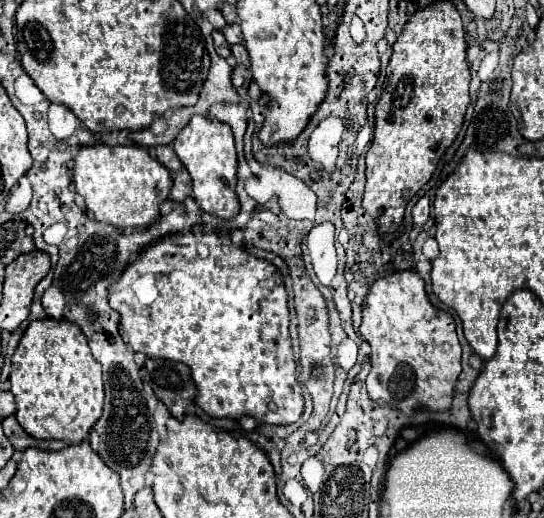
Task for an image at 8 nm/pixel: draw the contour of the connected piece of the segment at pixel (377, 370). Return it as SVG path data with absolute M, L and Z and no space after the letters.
M415 270L395 272L379 278L363 298L363 320L359 326L361 336L371 344L371 372L367 376L367 392L373 400L389 404L403 414L413 414L417 408L445 412L451 408L453 388L461 372L461 346L455 334L455 320L451 314L435 308L427 294L423 278Z

